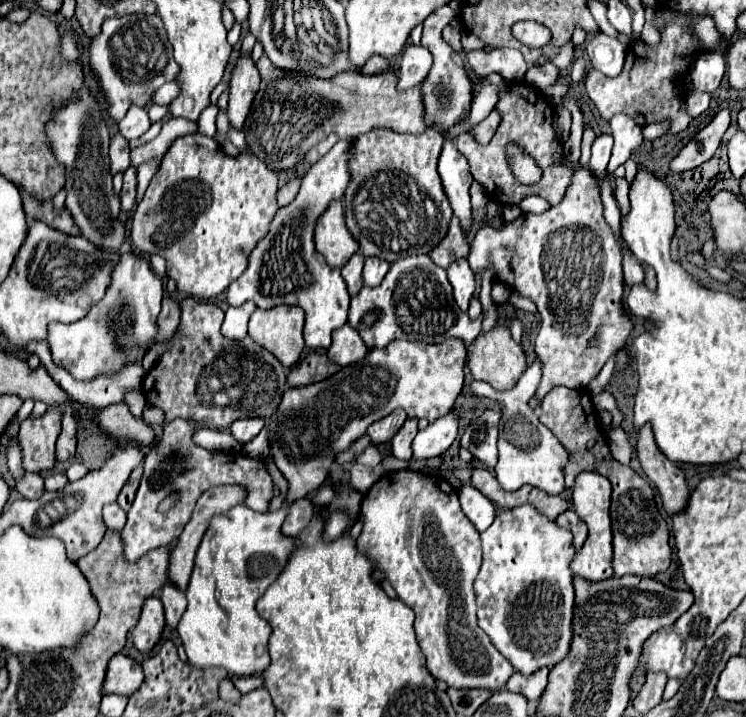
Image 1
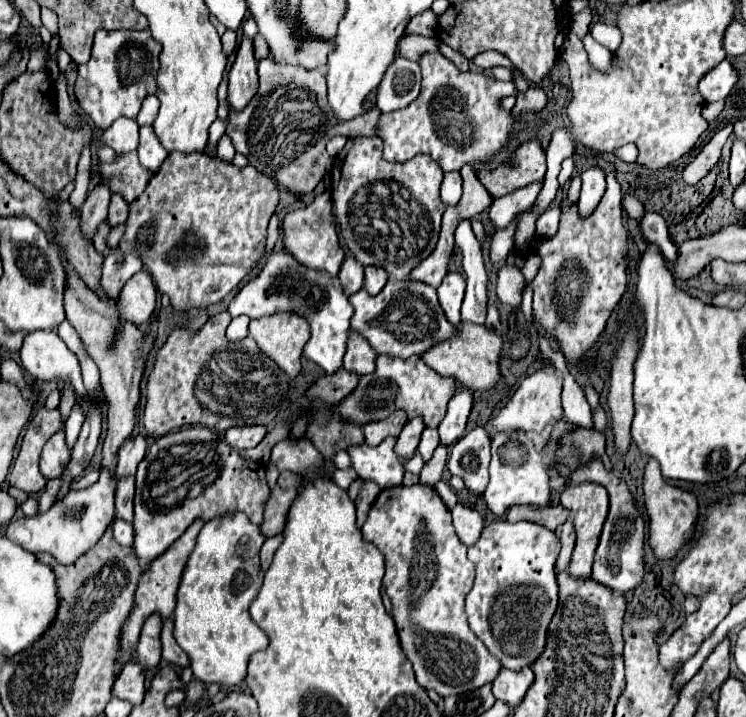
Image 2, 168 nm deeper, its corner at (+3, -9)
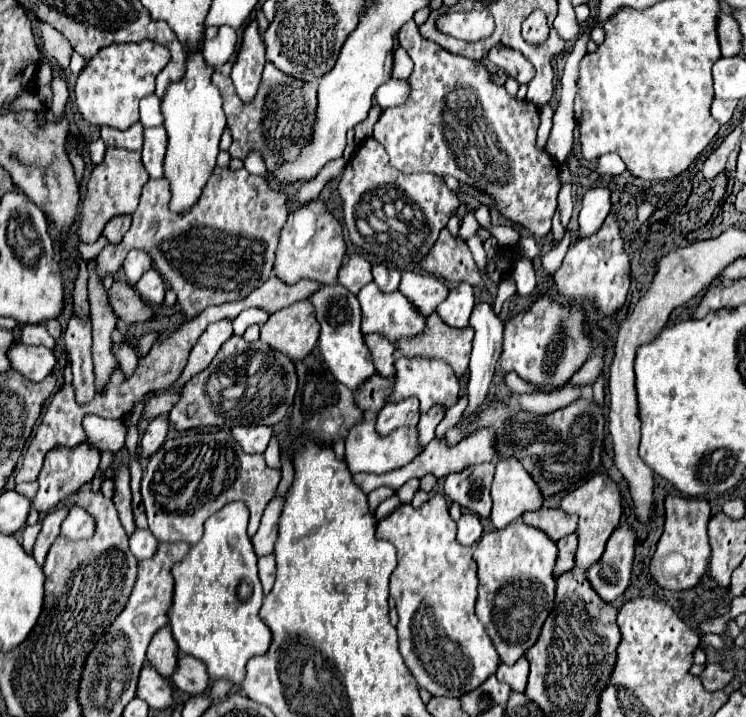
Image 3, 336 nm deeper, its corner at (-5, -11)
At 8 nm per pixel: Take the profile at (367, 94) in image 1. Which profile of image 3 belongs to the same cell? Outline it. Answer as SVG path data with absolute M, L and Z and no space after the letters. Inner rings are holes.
M266 62L260 88L252 102L244 104L234 92L230 76L220 74L220 70L212 74L212 84L220 90L224 100L224 112L228 118L226 128L230 130L232 136L232 144L230 144L232 158L244 158L248 150L254 148L262 152L268 170L274 170L284 160L294 160L298 156L298 150L304 146L304 142L312 132L312 124L316 116L314 84L306 84L302 80L294 80L292 76L286 76L272 62Z

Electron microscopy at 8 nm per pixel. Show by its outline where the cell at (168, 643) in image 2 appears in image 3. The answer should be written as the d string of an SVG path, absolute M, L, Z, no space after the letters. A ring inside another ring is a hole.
M180 654L178 656L178 668L172 676L172 682L178 690L188 692L190 696L198 696L202 694L208 684L210 684L210 676L206 672L206 664L200 660L194 660L192 656Z

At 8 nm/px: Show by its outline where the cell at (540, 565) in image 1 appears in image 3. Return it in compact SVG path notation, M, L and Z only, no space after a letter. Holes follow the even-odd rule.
M520 520L502 530L484 534L474 548L480 582L476 616L484 624L500 660L506 664L514 664L536 642L540 628L554 606L556 582L552 568L556 556L556 542L552 542L542 530Z

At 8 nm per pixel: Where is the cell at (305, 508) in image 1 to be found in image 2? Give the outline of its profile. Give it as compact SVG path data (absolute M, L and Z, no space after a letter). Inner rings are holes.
M276 534L276 536L272 536L272 538L266 538L266 542L264 542L262 550L260 550L262 570L268 570L272 558L274 558L274 554L276 554L276 550L280 548L280 544L282 544L282 534Z

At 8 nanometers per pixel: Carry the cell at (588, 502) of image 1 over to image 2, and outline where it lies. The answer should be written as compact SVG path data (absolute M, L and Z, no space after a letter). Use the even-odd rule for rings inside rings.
M584 482L584 484L578 484L578 486L568 486L562 492L562 496L560 496L560 504L572 512L574 526L576 526L576 532L578 532L578 540L576 540L576 548L574 548L568 572L574 578L590 578L592 576L592 562L594 562L598 538L600 538L602 524L604 524L606 514L608 514L608 492L600 484Z

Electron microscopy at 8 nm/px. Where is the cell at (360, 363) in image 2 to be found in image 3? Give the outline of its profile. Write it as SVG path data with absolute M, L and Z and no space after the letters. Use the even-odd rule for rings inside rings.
M368 334L364 340L372 352L378 374L380 376L394 376L396 374L396 368L394 368L394 350L396 348L388 340L384 340L384 336Z

